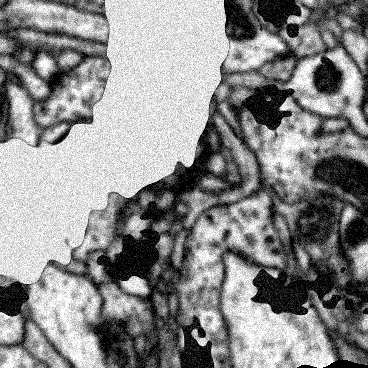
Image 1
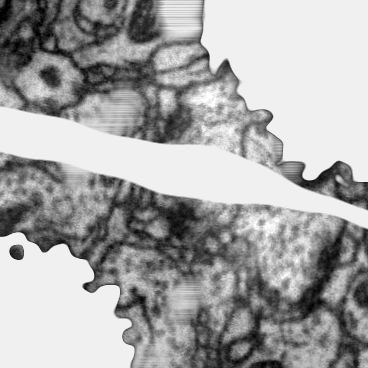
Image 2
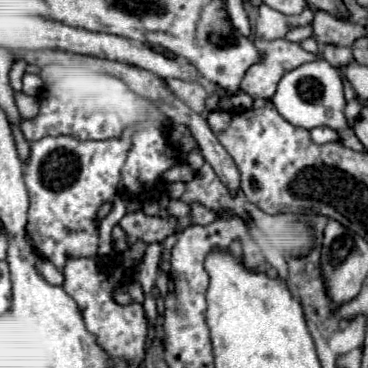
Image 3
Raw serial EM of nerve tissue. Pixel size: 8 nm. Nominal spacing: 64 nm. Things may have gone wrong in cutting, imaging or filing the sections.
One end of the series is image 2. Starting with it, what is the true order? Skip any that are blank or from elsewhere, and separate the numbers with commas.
2, 1, 3

